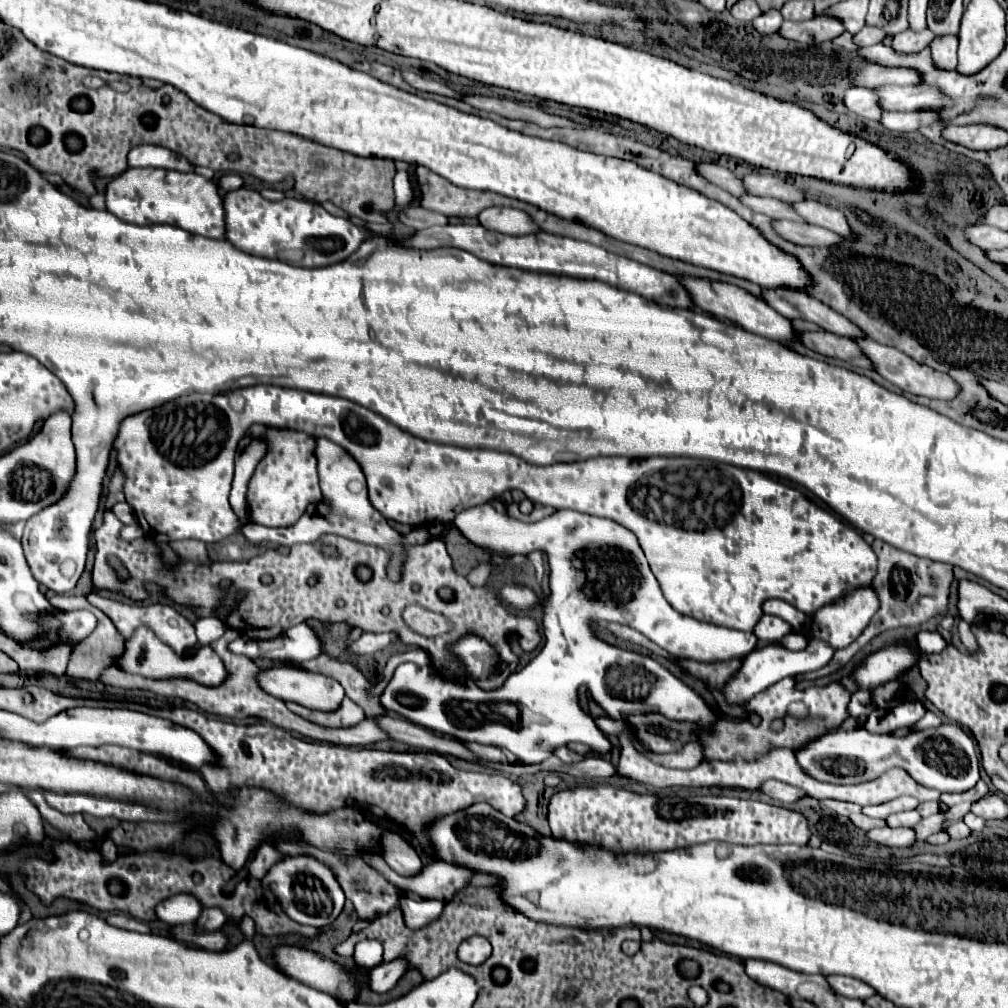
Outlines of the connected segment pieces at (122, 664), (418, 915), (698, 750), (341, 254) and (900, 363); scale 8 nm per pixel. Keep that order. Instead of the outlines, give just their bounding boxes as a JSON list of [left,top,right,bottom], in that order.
[[113,627,227,687],[405,897,444,931],[643,742,703,769],[223,189,367,267],[859,339,961,401]]

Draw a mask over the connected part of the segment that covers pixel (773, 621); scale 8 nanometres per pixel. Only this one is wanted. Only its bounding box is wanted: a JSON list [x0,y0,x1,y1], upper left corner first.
[755,615,793,643]

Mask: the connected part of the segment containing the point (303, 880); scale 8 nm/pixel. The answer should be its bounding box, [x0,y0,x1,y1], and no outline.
[261,855,345,927]

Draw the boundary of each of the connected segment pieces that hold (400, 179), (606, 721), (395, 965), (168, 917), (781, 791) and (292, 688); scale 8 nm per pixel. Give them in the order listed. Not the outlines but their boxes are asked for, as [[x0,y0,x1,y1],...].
[[395,171,415,207],[595,715,625,735],[371,957,409,993],[157,893,203,925],[761,779,805,803],[257,665,345,711]]

